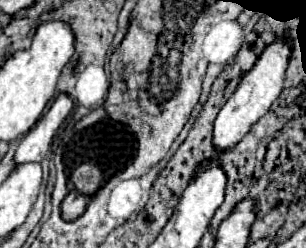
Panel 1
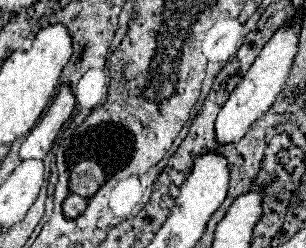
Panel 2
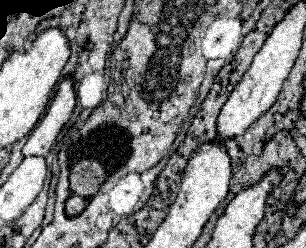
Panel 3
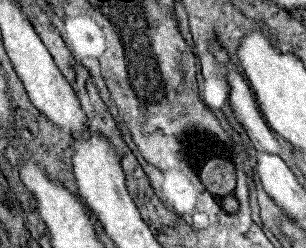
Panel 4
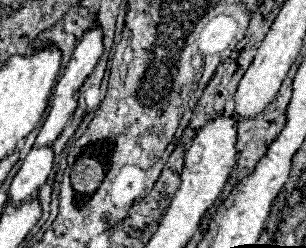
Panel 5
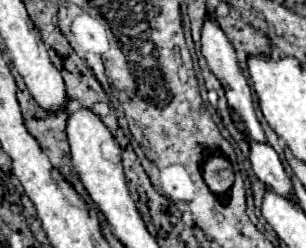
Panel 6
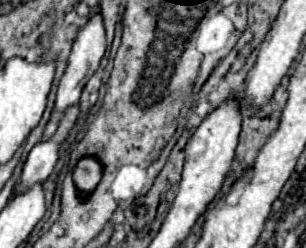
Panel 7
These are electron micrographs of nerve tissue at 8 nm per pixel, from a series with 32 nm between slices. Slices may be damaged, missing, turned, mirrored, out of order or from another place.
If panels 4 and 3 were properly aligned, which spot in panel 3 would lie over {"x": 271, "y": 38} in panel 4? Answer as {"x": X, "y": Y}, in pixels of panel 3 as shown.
{"x": 34, "y": 38}

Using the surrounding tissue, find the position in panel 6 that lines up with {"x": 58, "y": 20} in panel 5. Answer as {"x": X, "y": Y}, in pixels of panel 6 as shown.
{"x": 247, "y": 20}

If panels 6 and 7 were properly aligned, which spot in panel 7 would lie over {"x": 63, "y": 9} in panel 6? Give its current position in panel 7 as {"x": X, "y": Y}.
{"x": 242, "y": 9}

